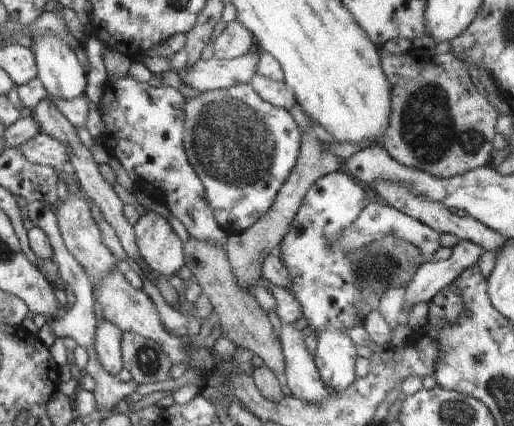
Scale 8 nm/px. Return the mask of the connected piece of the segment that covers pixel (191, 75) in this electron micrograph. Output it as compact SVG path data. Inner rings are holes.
M255 47L243 56L234 59L197 59L178 72L182 84L200 93L229 88L236 84L250 84L256 72L260 50Z

